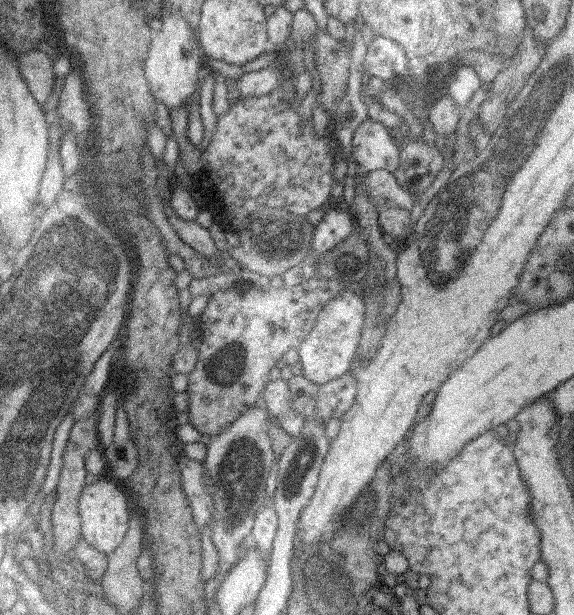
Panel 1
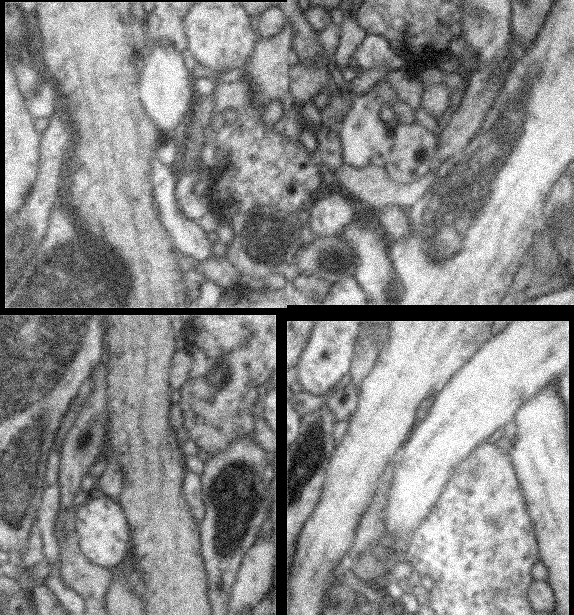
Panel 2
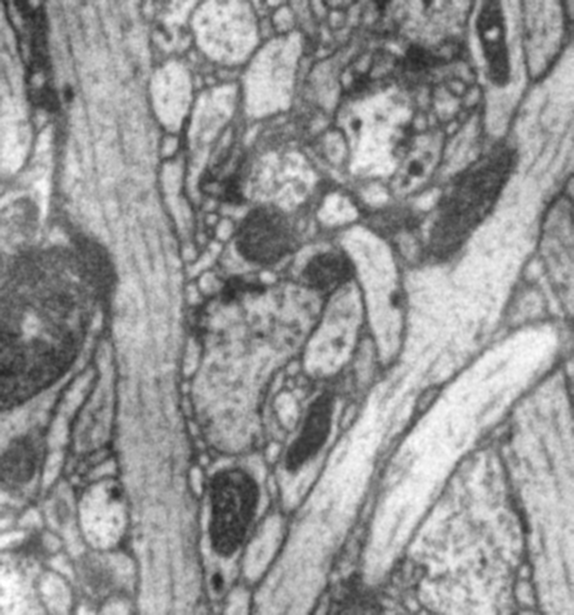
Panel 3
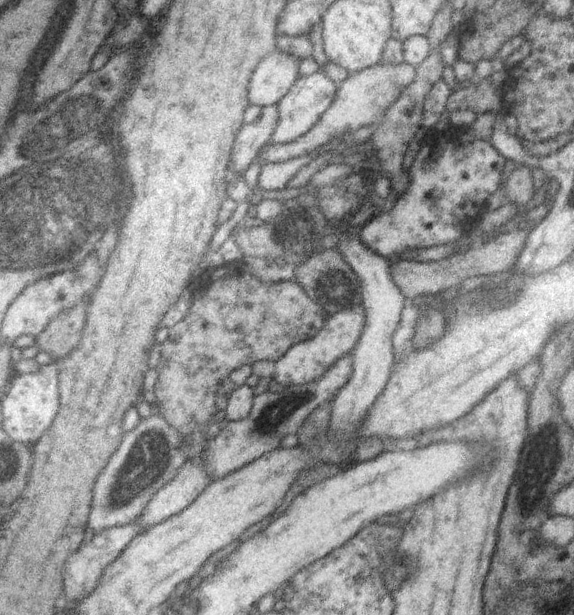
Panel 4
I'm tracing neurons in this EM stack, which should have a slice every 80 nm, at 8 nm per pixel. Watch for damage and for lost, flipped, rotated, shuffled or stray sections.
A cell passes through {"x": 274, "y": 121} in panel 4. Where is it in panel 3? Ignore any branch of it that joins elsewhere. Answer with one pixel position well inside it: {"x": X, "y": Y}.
{"x": 173, "y": 172}

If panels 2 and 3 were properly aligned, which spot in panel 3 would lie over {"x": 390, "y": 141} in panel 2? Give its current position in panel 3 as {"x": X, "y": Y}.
{"x": 399, "y": 149}

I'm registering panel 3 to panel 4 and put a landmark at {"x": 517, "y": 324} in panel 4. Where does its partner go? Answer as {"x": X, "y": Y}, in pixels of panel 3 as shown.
{"x": 499, "y": 218}

